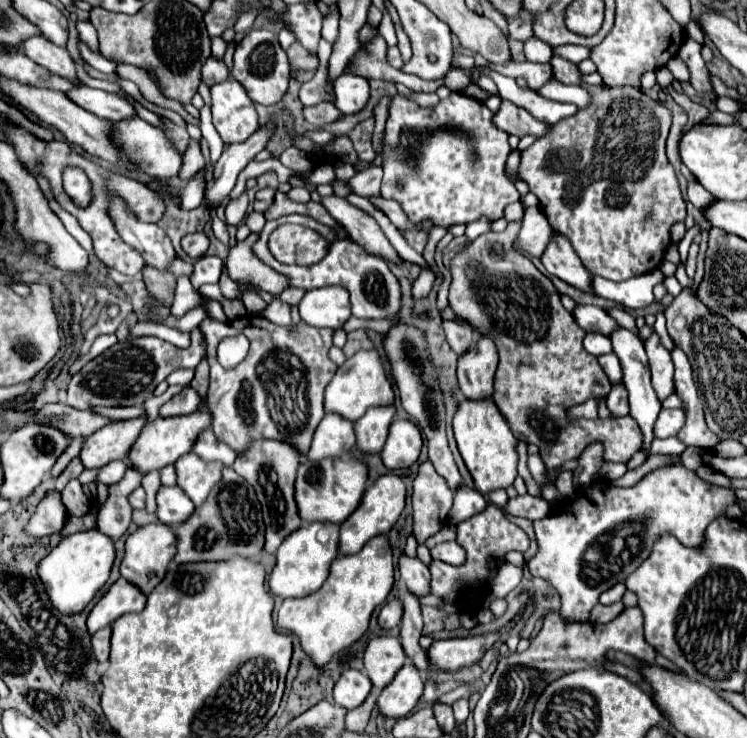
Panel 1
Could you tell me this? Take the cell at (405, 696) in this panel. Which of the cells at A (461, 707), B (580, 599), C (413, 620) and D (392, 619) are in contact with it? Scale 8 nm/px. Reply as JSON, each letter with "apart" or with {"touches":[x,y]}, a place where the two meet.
{"A":"apart","B":"apart","C":{"touches":[415,667]},"D":"apart"}

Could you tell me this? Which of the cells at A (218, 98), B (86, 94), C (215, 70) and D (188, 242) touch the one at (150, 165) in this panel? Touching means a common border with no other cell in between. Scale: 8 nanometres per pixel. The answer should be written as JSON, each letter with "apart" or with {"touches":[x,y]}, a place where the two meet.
{"A":"apart","B":{"touches":[125,120]},"C":"apart","D":"apart"}

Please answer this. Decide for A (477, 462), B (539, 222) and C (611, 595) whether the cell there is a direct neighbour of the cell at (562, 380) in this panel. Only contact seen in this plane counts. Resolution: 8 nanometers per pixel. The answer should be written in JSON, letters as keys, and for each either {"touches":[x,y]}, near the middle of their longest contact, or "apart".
{"A":{"touches":[500,413]},"B":{"touches":[516,238]},"C":"apart"}

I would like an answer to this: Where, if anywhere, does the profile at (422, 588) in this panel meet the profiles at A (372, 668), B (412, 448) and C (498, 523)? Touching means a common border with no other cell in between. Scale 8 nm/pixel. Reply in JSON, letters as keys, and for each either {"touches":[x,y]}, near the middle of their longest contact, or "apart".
{"A":"apart","B":"apart","C":{"touches":[430,578]}}

